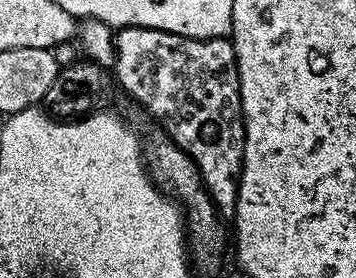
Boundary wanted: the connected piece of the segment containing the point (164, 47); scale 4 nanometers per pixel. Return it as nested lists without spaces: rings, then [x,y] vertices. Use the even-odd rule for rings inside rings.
[[[124,27],[114,36],[113,78],[159,123],[161,130],[196,165],[202,186],[210,194],[223,220],[234,218],[238,181],[246,148],[246,122],[242,120],[240,77],[234,44],[229,38],[193,39],[151,27]]]

